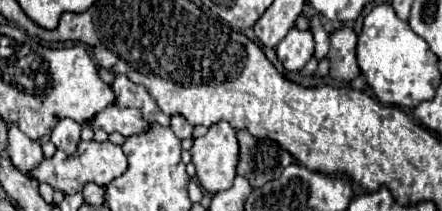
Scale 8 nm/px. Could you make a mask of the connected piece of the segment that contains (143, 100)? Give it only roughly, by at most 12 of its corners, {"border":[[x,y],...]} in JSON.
{"border":[[115,75],[117,107],[137,107],[149,123],[170,126],[143,85]]}

